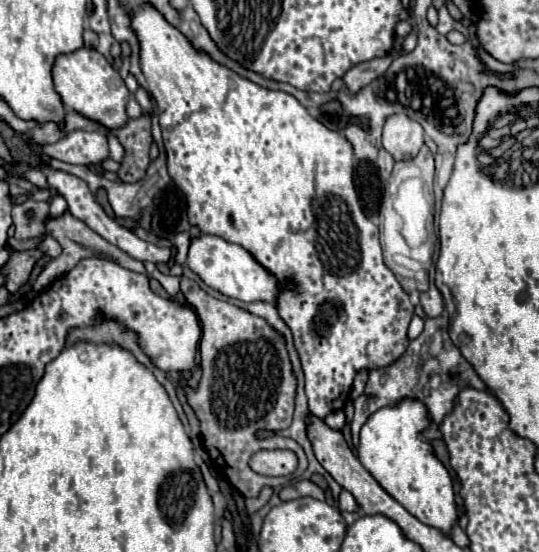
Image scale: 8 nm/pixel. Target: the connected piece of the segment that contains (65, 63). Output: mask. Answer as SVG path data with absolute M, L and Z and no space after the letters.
M81 48L73 54L59 56L53 66L53 82L67 108L97 122L105 130L117 130L129 120L125 106L133 94L127 90L119 72L97 50Z

